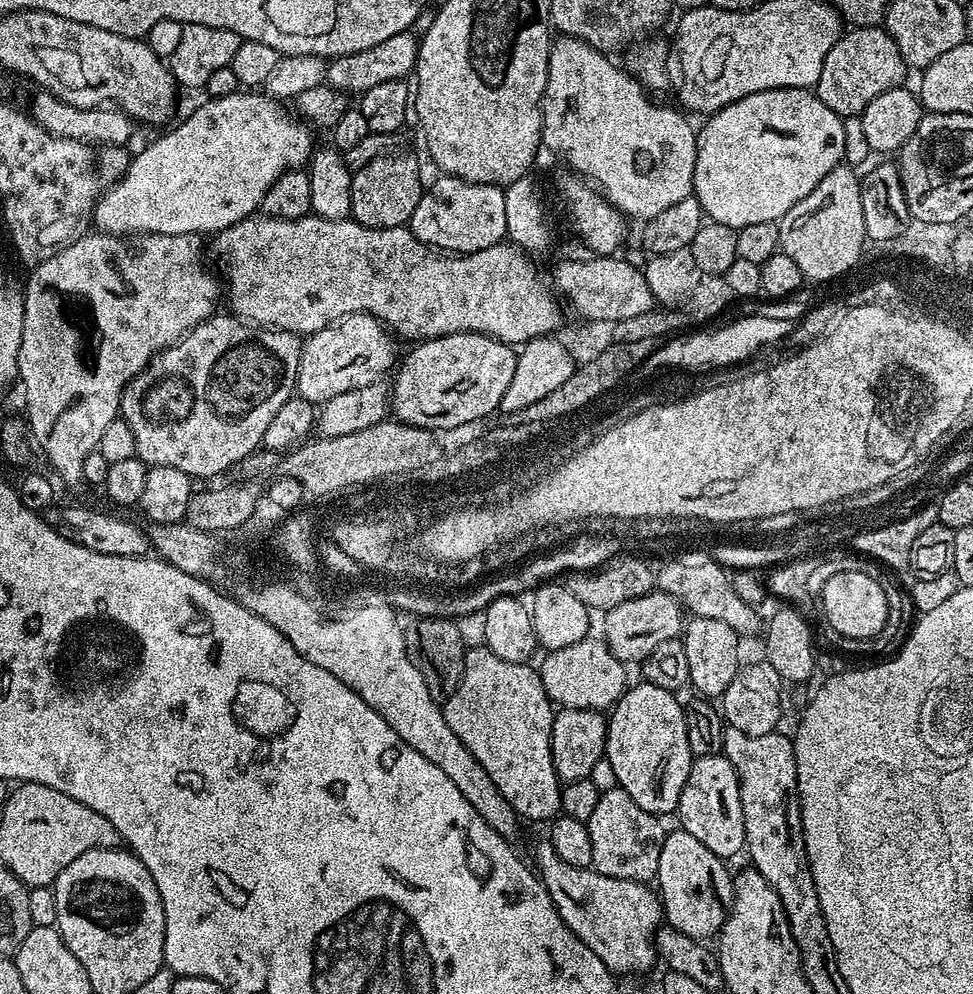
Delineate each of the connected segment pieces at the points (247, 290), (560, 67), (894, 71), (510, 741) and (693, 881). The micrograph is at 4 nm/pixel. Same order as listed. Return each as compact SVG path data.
M253 214L245 218L242 222L238 222L234 226L230 226L226 230L215 233L211 237L212 240L212 256L216 259L214 268L222 277L223 287L226 289L226 304L228 304L233 313L241 321L247 322L253 326L261 328L277 328L283 332L294 332L301 338L307 338L313 332L322 330L326 326L330 326L330 322L334 322L338 318L342 318L346 314L358 314L365 312L380 321L385 328L391 330L397 337L412 340L411 342L419 342L421 340L432 340L435 336L449 336L450 334L458 334L459 332L480 332L484 336L492 336L496 340L501 340L503 344L513 346L523 346L530 340L537 340L540 336L546 336L555 333L556 327L563 322L564 316L560 313L562 304L559 299L550 291L549 285L540 281L540 272L536 269L536 264L531 255L523 249L515 246L511 242L501 242L490 246L486 250L478 250L467 254L449 254L439 250L433 250L426 244L421 244L419 240L414 238L411 227L402 228L363 228L360 223L351 218L346 220L331 220L330 218L322 218L315 214L309 214L302 218L294 218L293 220L283 220L282 218L274 218L273 216L265 216L263 214Z
M560 34L553 39L552 48L548 51L548 73L546 74L546 90L544 91L542 105L544 117L542 118L540 138L545 149L549 148L554 155L561 156L568 163L567 167L571 171L595 185L604 199L608 200L620 213L623 213L629 221L640 220L639 222L647 222L654 219L658 214L662 214L662 210L674 206L674 202L682 202L682 198L693 195L692 183L694 182L694 162L696 161L696 137L698 132L695 127L692 129L691 122L687 120L689 117L679 107L676 107L677 109L663 108L662 105L655 104L651 100L653 97L649 95L644 85L635 76L626 71L621 65L620 69L618 65L611 64L608 60L611 59L605 53L599 52L597 48L590 46L584 40L579 40L576 36Z
M883 27L852 28L830 46L830 54L826 54L826 62L822 62L822 74L818 74L814 91L830 110L834 110L834 114L841 118L856 118L870 106L870 102L874 102L874 98L878 98L878 94L901 87L905 83L904 75L909 72L894 38L890 38Z
M483 646L469 647L464 653L464 669L458 682L458 690L442 707L446 726L458 734L462 746L482 762L482 770L494 778L494 786L502 790L502 798L514 806L516 815L528 820L551 821L560 812L562 781L556 775L552 761L552 717L554 703L543 686L539 671L531 663L519 664L498 658Z
M683 830L669 831L662 842L662 854L658 854L658 874L654 881L662 905L662 916L667 924L682 930L692 940L708 942L719 933L724 926L724 919L728 916L728 909L732 906L732 878L733 873L721 857L715 856L694 834Z

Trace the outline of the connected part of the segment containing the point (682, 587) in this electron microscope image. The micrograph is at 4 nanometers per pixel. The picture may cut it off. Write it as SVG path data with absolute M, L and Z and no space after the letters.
M707 551L684 552L681 556L666 561L656 572L656 588L676 597L692 616L718 618L726 622L739 637L751 637L761 631L761 613L742 602L738 594L734 594L734 588L730 586L729 573L718 561L713 560Z

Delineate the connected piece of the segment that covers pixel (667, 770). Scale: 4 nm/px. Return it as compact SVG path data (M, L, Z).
M647 682L639 683L633 683L625 691L607 717L606 759L614 766L617 785L624 788L642 810L664 818L667 812L675 813L679 809L682 786L686 786L694 759L686 738L686 708L676 701L677 693Z

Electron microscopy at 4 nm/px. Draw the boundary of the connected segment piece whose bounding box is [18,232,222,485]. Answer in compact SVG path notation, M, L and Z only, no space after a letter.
M142 232L139 234L129 234L127 236L109 236L107 234L95 234L96 236L88 236L89 234L81 235L79 238L72 241L71 244L64 245L63 248L56 251L49 260L43 260L41 264L35 265L31 269L32 272L28 276L28 284L23 285L24 289L24 321L22 322L22 346L18 350L18 384L19 387L24 387L24 408L28 411L28 416L26 415L26 423L30 429L30 435L34 441L35 447L40 448L44 451L44 456L46 459L52 463L52 468L54 471L60 475L60 480L64 484L80 484L84 479L84 474L82 472L82 466L86 463L86 458L91 452L97 451L100 446L100 439L102 438L102 433L106 431L106 426L110 426L110 422L114 422L118 418L118 413L120 410L120 396L124 392L124 387L135 378L144 367L156 357L159 352L164 352L168 348L172 348L176 343L178 343L183 336L188 335L193 328L199 326L204 320L209 320L210 317L214 315L217 311L216 303L221 303L222 300L222 284L219 279L214 275L213 269L208 268L204 265L204 256L200 253L200 240L201 237L196 234L158 234L157 232Z

